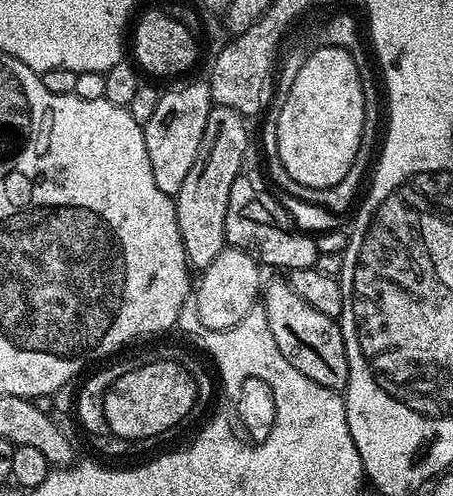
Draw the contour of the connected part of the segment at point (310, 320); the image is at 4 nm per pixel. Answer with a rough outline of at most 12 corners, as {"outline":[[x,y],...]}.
{"outline":[[285,279],[264,288],[280,354],[312,382],[345,389],[339,321]]}

